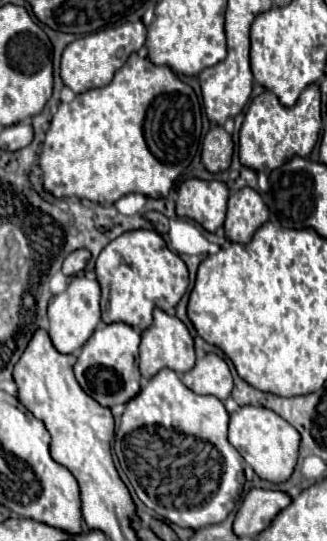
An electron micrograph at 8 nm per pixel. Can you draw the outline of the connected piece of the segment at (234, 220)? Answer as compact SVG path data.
M241 188L229 196L227 218L225 218L225 236L231 242L247 244L255 230L265 224L269 210L261 196L253 188Z

